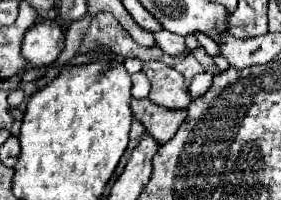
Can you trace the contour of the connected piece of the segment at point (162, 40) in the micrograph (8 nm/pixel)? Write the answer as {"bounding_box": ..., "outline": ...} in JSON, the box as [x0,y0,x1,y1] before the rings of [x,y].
{"bounding_box":[153,30,189,56],"outline":[[[161,30],[161,32],[155,32],[153,36],[155,36],[159,48],[167,54],[177,56],[177,54],[187,54],[189,52],[187,46],[185,46],[185,38],[179,36],[179,34],[171,34],[167,30]]]}

